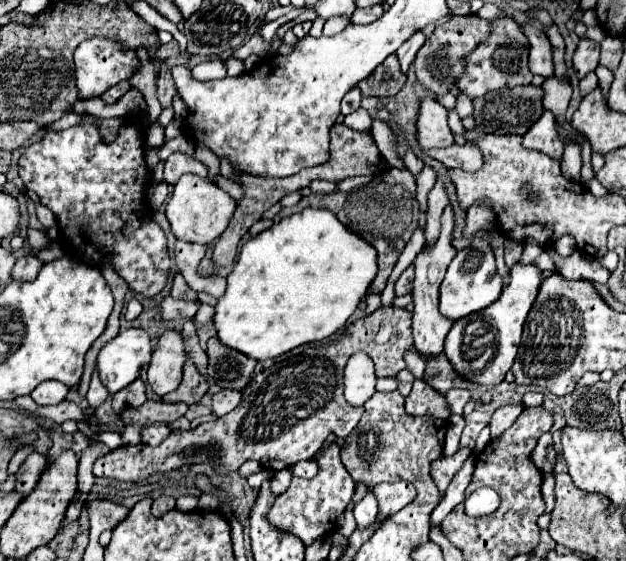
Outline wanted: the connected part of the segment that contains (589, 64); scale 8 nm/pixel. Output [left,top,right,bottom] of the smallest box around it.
[574,39,600,79]

